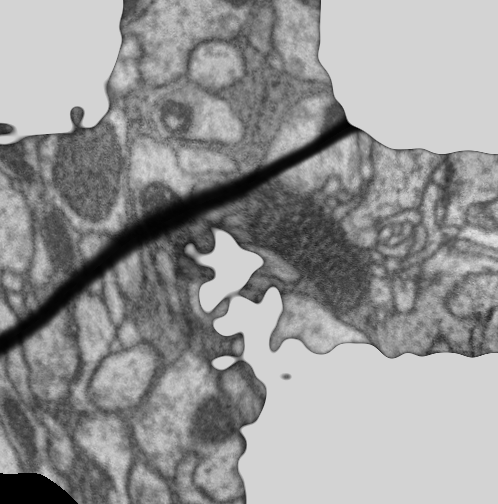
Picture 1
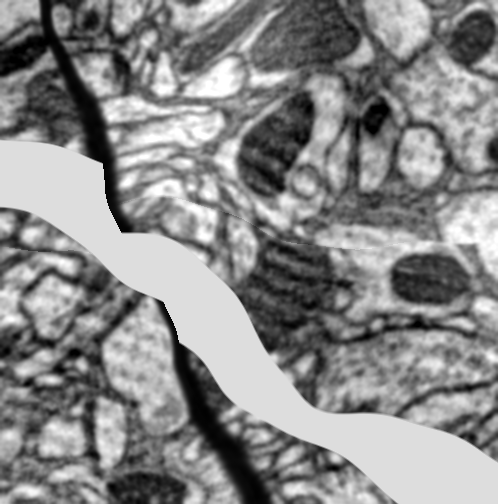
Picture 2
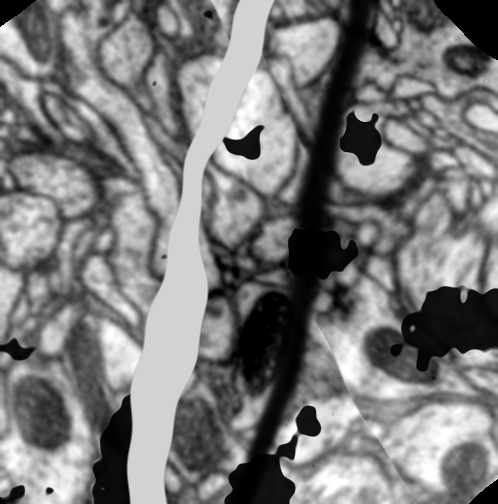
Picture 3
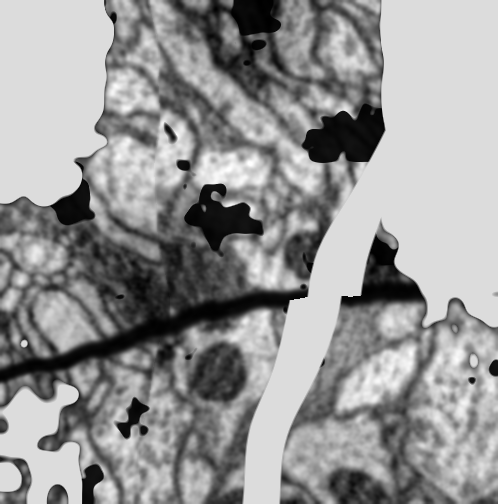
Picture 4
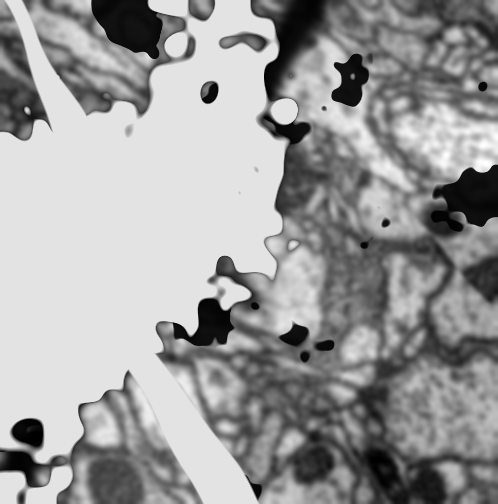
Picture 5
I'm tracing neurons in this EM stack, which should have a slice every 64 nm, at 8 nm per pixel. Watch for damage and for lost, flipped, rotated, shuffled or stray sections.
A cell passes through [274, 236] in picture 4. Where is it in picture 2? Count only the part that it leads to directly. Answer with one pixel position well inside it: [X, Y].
[245, 211]

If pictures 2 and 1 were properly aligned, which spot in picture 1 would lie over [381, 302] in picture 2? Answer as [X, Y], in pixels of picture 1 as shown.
[345, 152]

